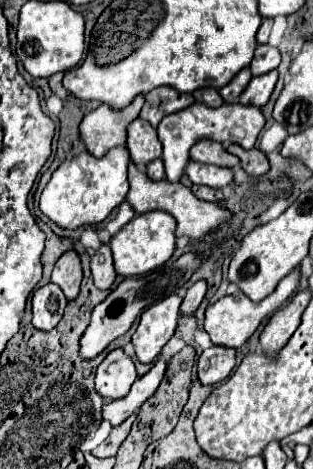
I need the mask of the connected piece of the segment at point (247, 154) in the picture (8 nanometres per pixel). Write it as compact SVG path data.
M231 144L227 150L241 160L241 168L251 176L261 176L261 174L265 174L269 170L267 156L257 148L243 150L239 144Z

